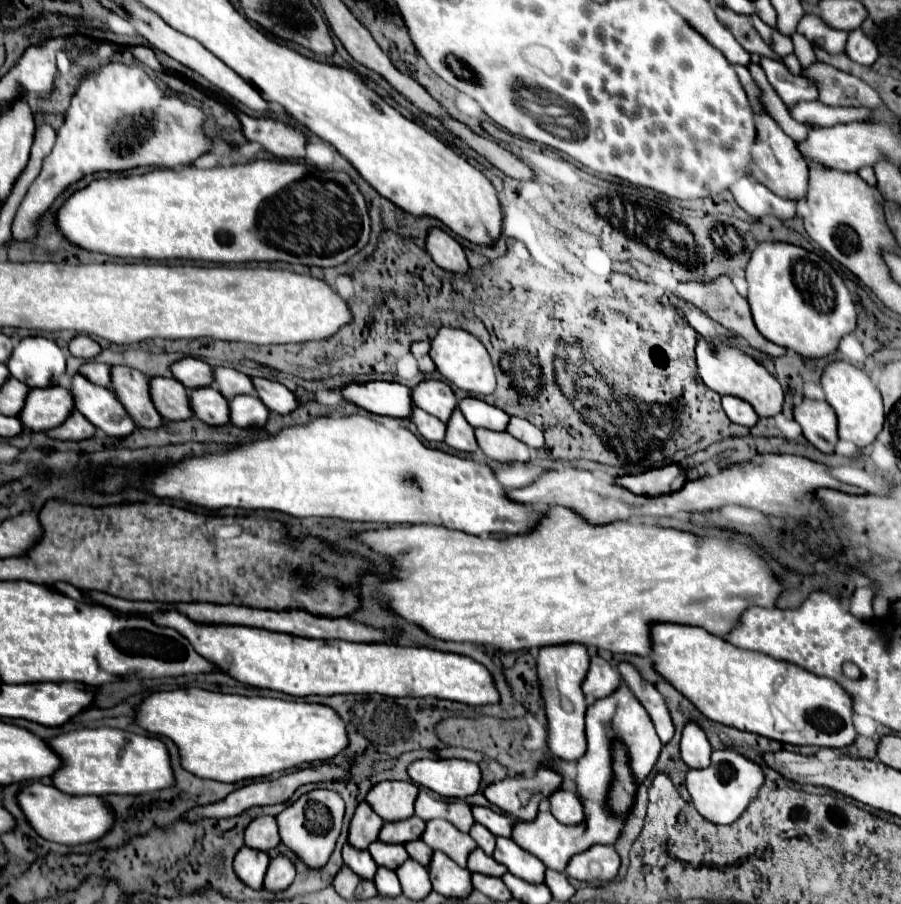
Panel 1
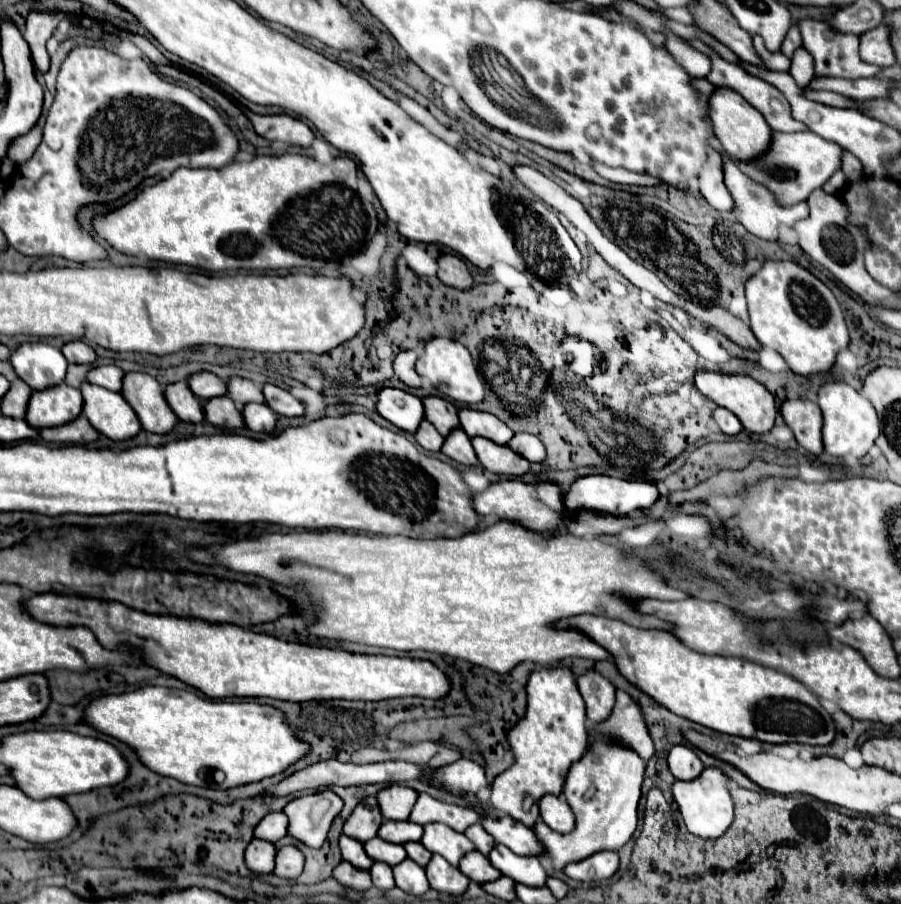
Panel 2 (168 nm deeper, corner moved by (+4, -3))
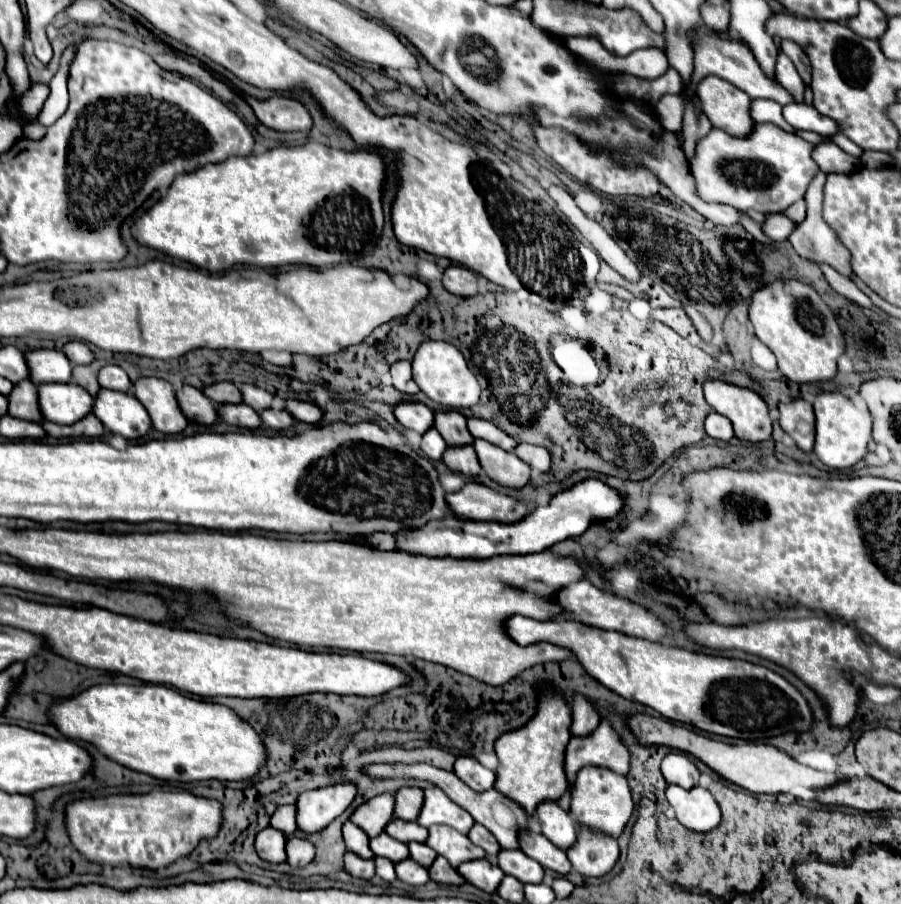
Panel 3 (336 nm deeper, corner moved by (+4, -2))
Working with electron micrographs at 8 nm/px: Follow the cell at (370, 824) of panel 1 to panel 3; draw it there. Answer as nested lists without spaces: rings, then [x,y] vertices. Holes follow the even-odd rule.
[[[378,794],[372,800],[358,806],[350,820],[356,826],[362,826],[362,830],[366,830],[366,834],[370,834],[370,838],[374,838],[384,832],[386,824],[392,818],[394,818],[394,796]]]

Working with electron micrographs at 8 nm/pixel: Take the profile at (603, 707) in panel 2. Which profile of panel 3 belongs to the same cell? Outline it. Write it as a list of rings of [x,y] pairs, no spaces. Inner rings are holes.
[[[574,698],[570,734],[588,736],[590,732],[596,730],[598,724],[600,724],[600,718],[598,718],[598,712],[594,710],[594,706],[590,706],[590,702],[586,702],[586,698]]]

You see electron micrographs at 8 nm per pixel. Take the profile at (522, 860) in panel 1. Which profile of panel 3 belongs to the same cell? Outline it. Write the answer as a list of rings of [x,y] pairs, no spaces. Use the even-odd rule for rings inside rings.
[[[500,850],[498,866],[504,870],[504,874],[518,878],[522,884],[540,882],[544,876],[544,868],[522,850]]]

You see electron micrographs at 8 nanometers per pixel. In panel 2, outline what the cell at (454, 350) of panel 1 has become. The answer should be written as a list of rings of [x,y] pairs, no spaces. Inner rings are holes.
[[[434,337],[426,343],[424,353],[418,357],[416,361],[416,371],[420,377],[428,379],[436,389],[440,389],[440,393],[452,401],[460,401],[460,403],[478,403],[484,399],[484,383],[480,379],[480,373],[474,365],[474,359],[470,355],[470,351],[448,337]]]

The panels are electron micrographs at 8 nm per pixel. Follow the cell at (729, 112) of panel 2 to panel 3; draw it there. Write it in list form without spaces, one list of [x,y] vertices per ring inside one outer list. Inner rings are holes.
[[[706,76],[696,84],[704,114],[714,128],[726,130],[730,136],[744,138],[754,122],[750,122],[750,98],[730,82],[718,76]]]

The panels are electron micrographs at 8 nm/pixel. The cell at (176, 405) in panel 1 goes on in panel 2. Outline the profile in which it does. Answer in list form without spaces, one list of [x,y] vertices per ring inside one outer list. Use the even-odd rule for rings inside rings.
[[[184,381],[170,383],[164,389],[164,397],[166,397],[170,409],[174,411],[174,415],[180,421],[200,423],[204,419],[204,415],[202,415],[202,403],[196,399],[196,395],[190,391],[190,387]]]

